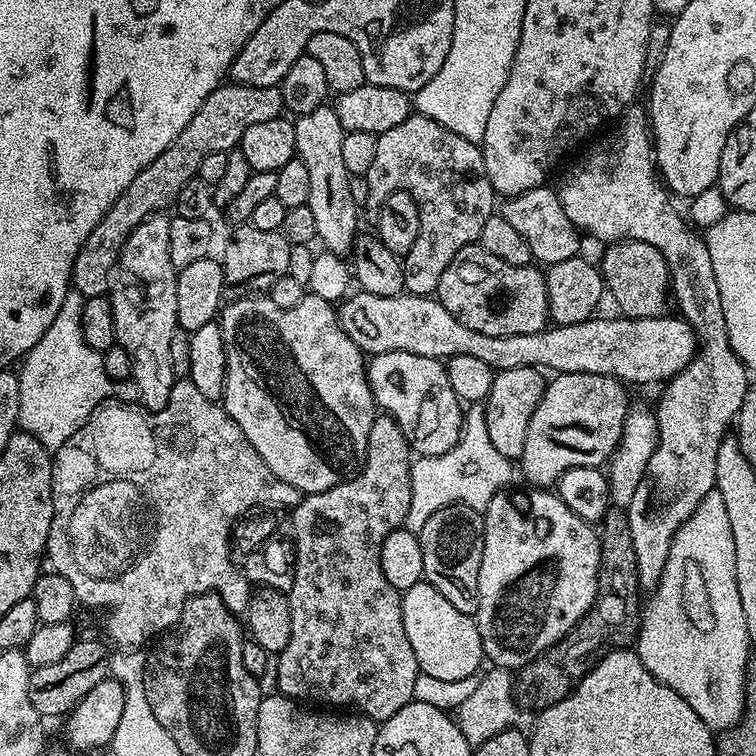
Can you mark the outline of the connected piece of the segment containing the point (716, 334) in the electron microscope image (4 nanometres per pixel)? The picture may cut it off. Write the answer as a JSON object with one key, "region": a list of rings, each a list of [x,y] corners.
{"region":[[[633,103],[619,117],[613,132],[608,132],[558,184],[562,210],[579,228],[581,233],[592,236],[612,236],[613,241],[645,240],[650,242],[666,258],[668,275],[671,277],[670,296],[677,313],[689,324],[698,337],[696,356],[679,372],[675,378],[663,385],[664,393],[654,407],[656,430],[660,437],[656,442],[654,454],[648,460],[644,475],[635,481],[632,497],[626,503],[630,535],[634,537],[634,554],[637,560],[662,562],[668,556],[674,534],[692,517],[694,510],[704,501],[704,495],[716,487],[716,463],[718,450],[726,439],[724,431],[733,427],[740,413],[742,398],[750,383],[749,369],[740,361],[740,353],[730,342],[726,330],[726,314],[722,314],[722,294],[718,294],[718,278],[714,278],[714,265],[710,262],[710,250],[704,236],[690,227],[689,221],[676,213],[671,204],[670,193],[662,183],[656,166],[650,121],[645,105]]]}

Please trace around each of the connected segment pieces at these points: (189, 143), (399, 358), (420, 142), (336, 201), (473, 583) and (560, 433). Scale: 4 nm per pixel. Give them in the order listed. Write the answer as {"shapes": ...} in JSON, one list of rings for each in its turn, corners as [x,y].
{"shapes":[[[[225,82],[213,90],[210,98],[206,98],[206,102],[202,102],[198,114],[194,114],[194,118],[190,118],[190,126],[186,126],[186,130],[182,130],[182,134],[178,134],[178,138],[174,138],[174,142],[170,142],[170,146],[166,146],[166,150],[162,150],[162,154],[158,154],[158,158],[154,158],[154,162],[150,162],[150,166],[146,166],[146,170],[142,170],[142,174],[138,174],[138,178],[134,178],[134,182],[130,182],[130,186],[126,186],[126,190],[116,199],[114,206],[110,206],[110,210],[106,210],[102,222],[98,222],[98,226],[94,226],[94,230],[90,230],[90,238],[86,238],[86,242],[78,250],[78,258],[74,258],[71,287],[75,291],[81,292],[86,298],[108,296],[116,265],[120,263],[122,250],[126,246],[130,234],[134,234],[136,227],[143,220],[148,220],[154,215],[171,209],[175,205],[178,194],[182,191],[182,186],[186,186],[186,182],[197,179],[202,162],[208,155],[233,151],[239,145],[242,134],[246,134],[246,130],[250,130],[250,126],[255,126],[257,122],[279,120],[284,111],[284,99],[277,86],[259,88],[258,86]]],[[[402,350],[378,352],[367,361],[366,371],[377,409],[398,422],[402,434],[406,434],[409,449],[417,457],[446,454],[458,442],[465,409],[450,386],[445,361],[406,354]]],[[[410,114],[406,118],[406,122],[398,122],[398,126],[379,133],[376,141],[378,142],[378,151],[376,151],[374,157],[374,166],[370,166],[367,174],[368,185],[370,186],[370,194],[368,195],[369,205],[378,206],[391,192],[408,192],[414,198],[414,202],[420,211],[420,225],[418,226],[418,238],[414,241],[414,246],[410,246],[410,250],[402,257],[404,265],[404,292],[410,296],[432,296],[435,293],[438,282],[442,278],[442,270],[446,270],[446,266],[450,266],[450,262],[454,262],[454,254],[458,254],[458,250],[462,250],[466,246],[479,241],[482,234],[482,226],[486,226],[486,218],[494,215],[498,208],[498,197],[492,188],[490,178],[486,174],[486,162],[484,161],[481,145],[470,142],[466,138],[454,134],[454,130],[446,130],[446,126],[442,126],[438,122],[434,122],[430,118],[419,114]]],[[[332,106],[310,110],[310,114],[295,117],[294,123],[296,156],[302,162],[306,162],[306,168],[310,170],[310,198],[307,204],[314,214],[316,240],[324,243],[321,245],[327,251],[347,257],[358,235],[358,227],[356,228],[358,209],[350,194],[350,176],[342,159],[344,127],[342,122],[338,122],[338,114]]],[[[455,504],[446,506],[422,526],[418,534],[422,546],[424,580],[432,584],[462,614],[475,617],[478,610],[478,569],[482,567],[482,546],[484,545],[484,517],[470,506]]],[[[562,372],[553,375],[547,381],[542,402],[538,402],[534,418],[530,418],[530,426],[526,430],[526,446],[518,461],[519,467],[524,467],[524,476],[528,479],[525,481],[529,485],[548,490],[566,470],[578,466],[600,468],[603,460],[605,463],[620,447],[622,430],[630,411],[627,391],[629,389],[613,376],[585,372]]]]}

